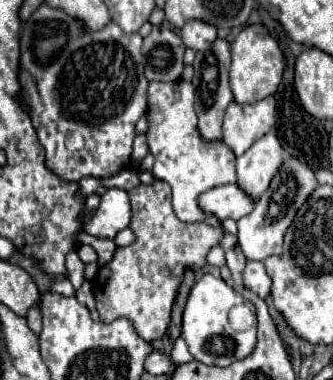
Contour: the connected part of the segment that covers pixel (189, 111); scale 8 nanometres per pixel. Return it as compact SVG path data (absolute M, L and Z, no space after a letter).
M175 80L175 84L149 84L149 110L147 110L147 146L155 158L153 176L157 180L165 180L173 190L173 210L183 222L207 222L215 228L221 228L221 222L215 216L207 216L203 208L199 208L199 196L215 186L237 182L235 174L235 154L223 140L215 140L215 144L207 144L207 140L199 140L199 130L195 128L195 86L187 80Z

